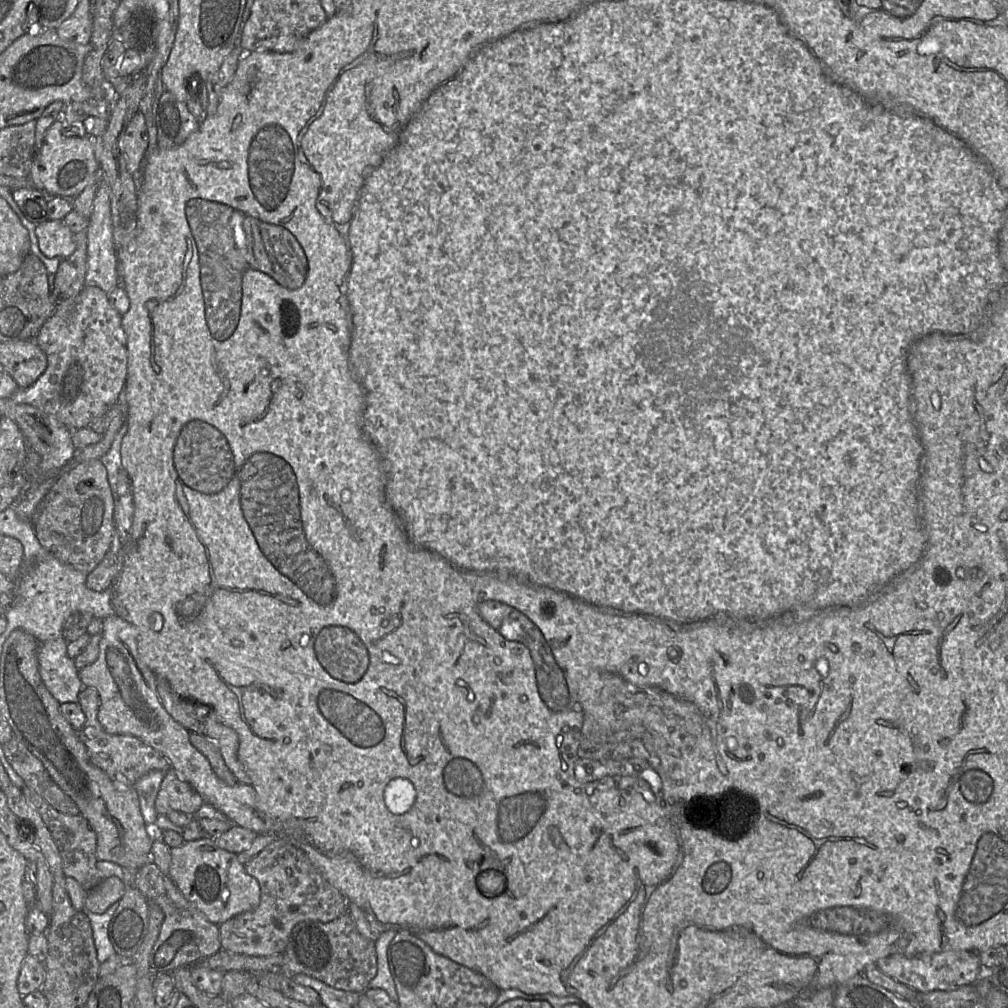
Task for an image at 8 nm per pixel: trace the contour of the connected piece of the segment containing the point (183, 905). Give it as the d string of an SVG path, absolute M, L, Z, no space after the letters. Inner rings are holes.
M154 862L139 868L134 884L149 903L155 903L164 912L159 936L149 957L153 974L171 973L182 966L192 966L222 950L219 925L210 922L194 904L188 901L168 874L164 874Z

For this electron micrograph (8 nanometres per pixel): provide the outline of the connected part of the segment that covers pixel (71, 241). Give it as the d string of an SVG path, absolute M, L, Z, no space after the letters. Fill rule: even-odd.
M46 220L35 227L40 251L49 258L64 259L76 248L75 233L63 220Z

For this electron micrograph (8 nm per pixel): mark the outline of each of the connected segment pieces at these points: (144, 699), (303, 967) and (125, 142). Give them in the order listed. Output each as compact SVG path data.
M117 615L102 620L102 638L99 643L99 654L95 662L78 671L81 682L94 688L100 698L98 720L107 733L133 735L160 752L169 762L170 767L180 779L189 783L203 798L204 802L221 811L233 823L250 829L257 834L271 834L273 821L259 810L256 792L252 785L237 782L227 785L213 771L209 760L197 750L189 740L189 731L174 720L164 709L156 691L155 674L140 660L137 650L137 630L129 622Z
M348 912L326 923L302 921L291 931L279 970L289 977L303 973L336 989L362 993L377 973L375 942L358 932Z
M137 111L128 121L119 137L118 147L126 169L133 176L138 171L146 155L148 134L144 115Z

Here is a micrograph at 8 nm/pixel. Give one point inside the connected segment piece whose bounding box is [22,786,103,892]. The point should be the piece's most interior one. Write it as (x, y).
(76, 840)

